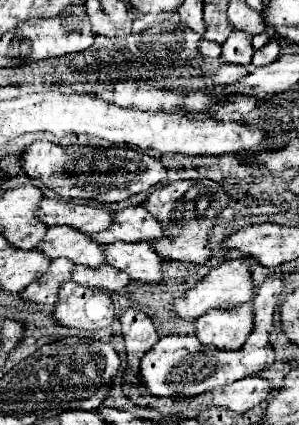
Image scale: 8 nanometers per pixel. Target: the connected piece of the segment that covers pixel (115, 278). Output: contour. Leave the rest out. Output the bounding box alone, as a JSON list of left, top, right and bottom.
[72,263,128,291]

